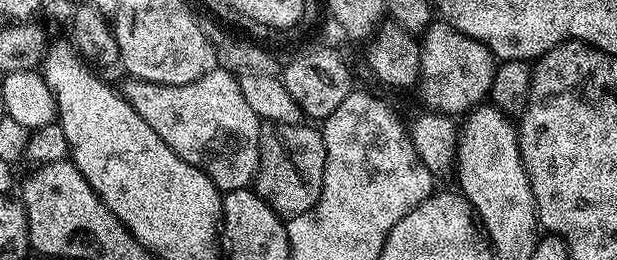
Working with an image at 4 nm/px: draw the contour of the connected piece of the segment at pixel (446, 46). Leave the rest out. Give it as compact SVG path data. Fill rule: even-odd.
M432 21L421 42L423 73L421 91L436 111L448 116L463 116L490 95L497 59L488 46L457 32L445 21Z

